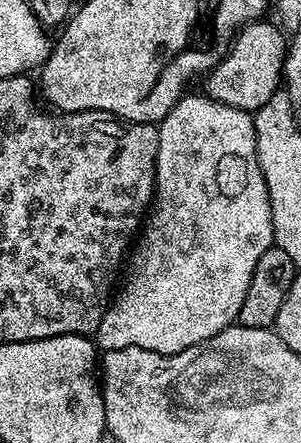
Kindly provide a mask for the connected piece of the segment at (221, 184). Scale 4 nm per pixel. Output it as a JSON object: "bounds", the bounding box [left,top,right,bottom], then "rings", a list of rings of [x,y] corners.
{"bounds":[95,94,274,356],"rings":[[[208,94],[200,95],[182,96],[159,121],[157,182],[151,211],[132,249],[124,273],[125,285],[121,293],[119,288],[112,297],[97,327],[95,343],[102,353],[142,348],[170,356],[199,342],[207,342],[207,338],[236,321],[239,306],[243,306],[243,298],[247,298],[247,286],[251,286],[255,262],[263,258],[268,248],[274,247],[271,202],[257,161],[252,115],[212,100]]]}

